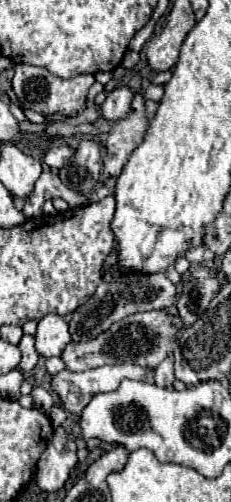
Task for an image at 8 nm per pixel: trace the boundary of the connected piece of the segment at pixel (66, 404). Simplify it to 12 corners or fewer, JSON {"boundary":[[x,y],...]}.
{"boundary":[[138,365],[60,371],[50,377],[60,405],[78,419],[96,393],[122,379],[146,381]]}

